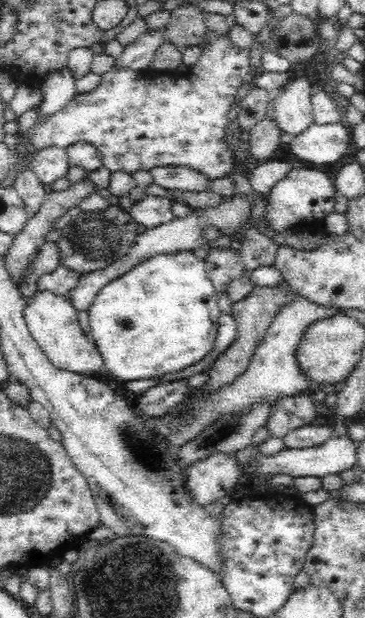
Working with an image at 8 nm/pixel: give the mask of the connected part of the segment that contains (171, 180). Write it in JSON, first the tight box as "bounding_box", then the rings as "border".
{"bounding_box":[150,166,209,192],"border":[[[159,166],[150,170],[153,182],[166,189],[201,192],[209,182],[190,168]]]}

